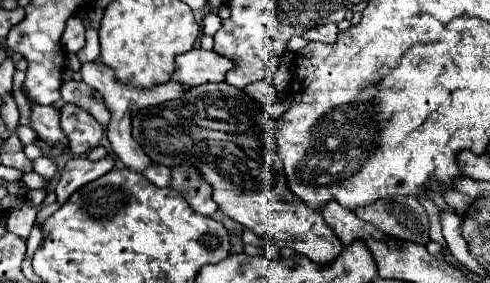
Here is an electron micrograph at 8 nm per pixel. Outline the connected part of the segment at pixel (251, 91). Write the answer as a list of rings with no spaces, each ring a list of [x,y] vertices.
[[[271,80],[253,82],[253,84],[245,86],[245,92],[247,92],[249,96],[253,96],[255,100],[259,100],[263,106],[271,106],[271,104],[275,104],[275,100],[277,100],[277,90],[273,88]]]

